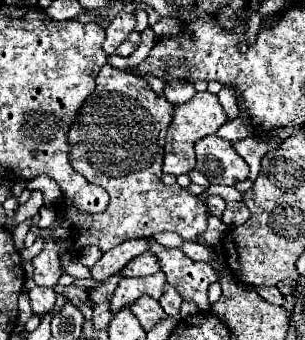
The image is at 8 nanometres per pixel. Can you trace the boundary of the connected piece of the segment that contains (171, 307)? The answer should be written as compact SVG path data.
M164 286L164 296L160 298L160 304L162 304L162 308L164 308L164 312L170 316L170 318L174 318L174 320L180 320L180 306L182 306L182 298L180 298L180 294L176 294L174 290L172 290L172 286Z

